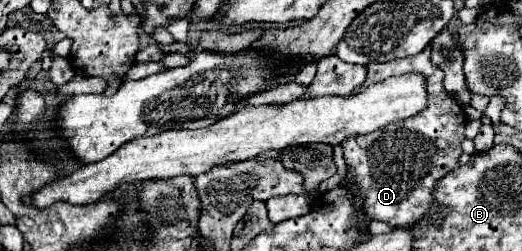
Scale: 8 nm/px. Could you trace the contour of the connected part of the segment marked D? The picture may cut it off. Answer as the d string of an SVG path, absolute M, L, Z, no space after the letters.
M426 46L420 54L390 60L384 64L368 64L368 76L366 82L356 88L352 94L362 92L366 86L382 82L390 76L402 76L402 74L422 74L426 78L426 92L428 92L428 106L408 118L392 122L376 132L352 136L342 142L346 164L352 168L352 176L356 180L356 186L360 194L364 194L366 200L366 216L370 220L386 222L394 228L410 226L418 218L422 218L432 204L432 190L434 184L446 176L450 170L458 168L458 158L462 156L462 140L464 140L464 126L466 126L466 114L464 108L454 102L454 98L444 90L442 86L442 70L432 66L430 62L432 46Z

